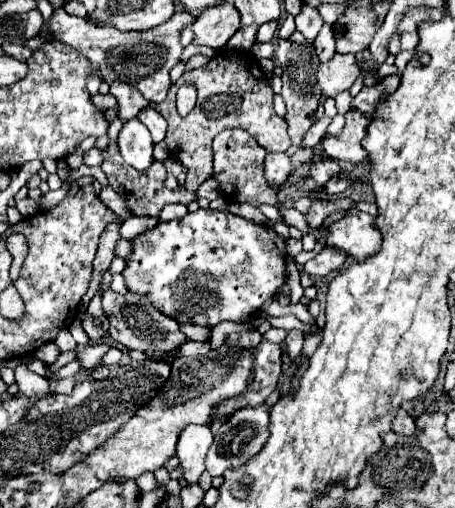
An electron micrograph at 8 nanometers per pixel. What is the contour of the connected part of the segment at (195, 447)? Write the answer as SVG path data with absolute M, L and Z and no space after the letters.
M185 426L177 440L177 458L183 468L183 478L195 484L205 472L205 456L213 442L209 426Z

